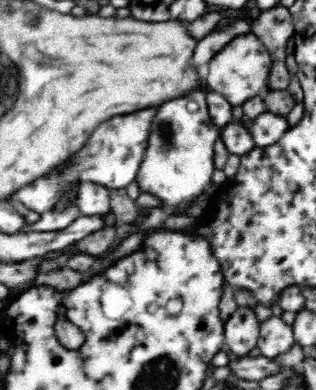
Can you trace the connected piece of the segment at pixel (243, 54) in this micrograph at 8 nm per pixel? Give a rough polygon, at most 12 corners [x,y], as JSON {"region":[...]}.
{"region":[[253,33],[208,64],[208,91],[233,107],[267,92],[272,59]]}

